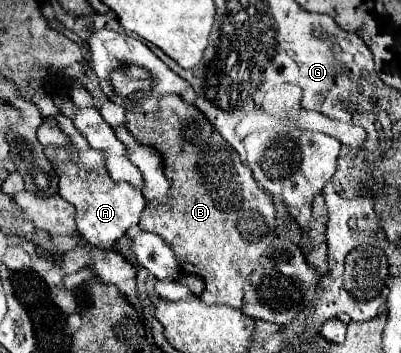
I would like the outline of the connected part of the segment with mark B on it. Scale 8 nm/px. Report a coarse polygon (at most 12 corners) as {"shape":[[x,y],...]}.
{"shape":[[177,94],[125,126],[163,156],[169,196],[139,228],[241,308],[275,208]]}

